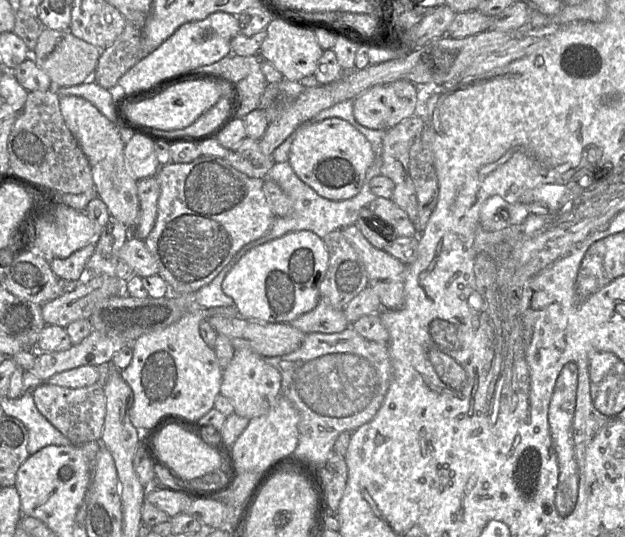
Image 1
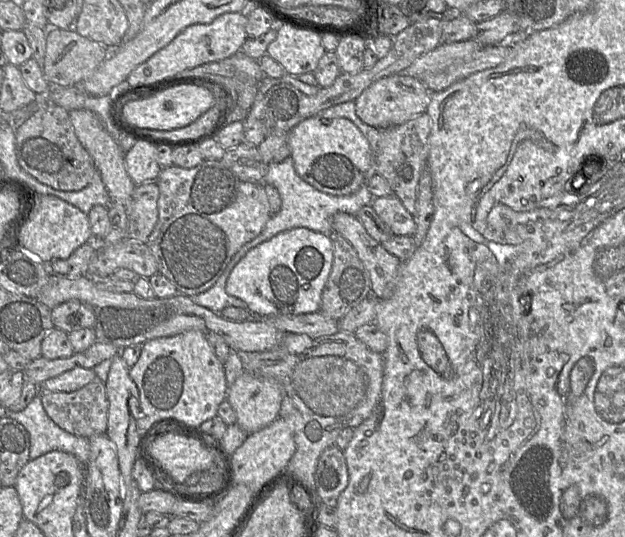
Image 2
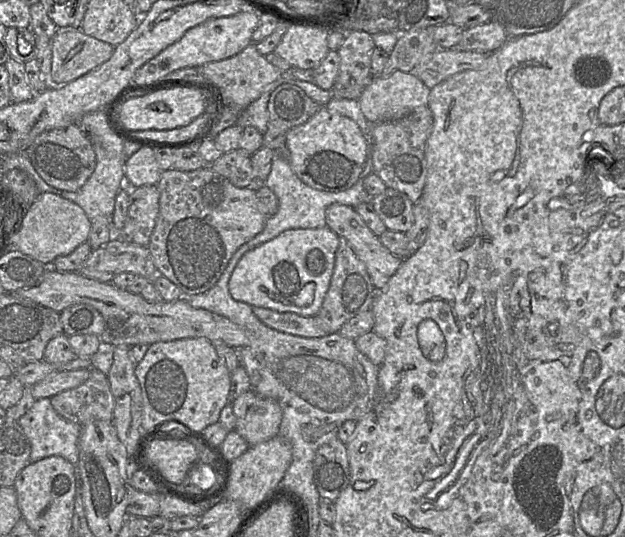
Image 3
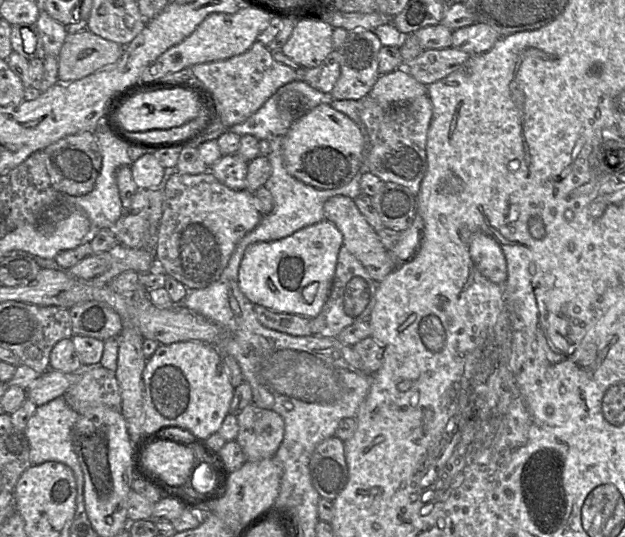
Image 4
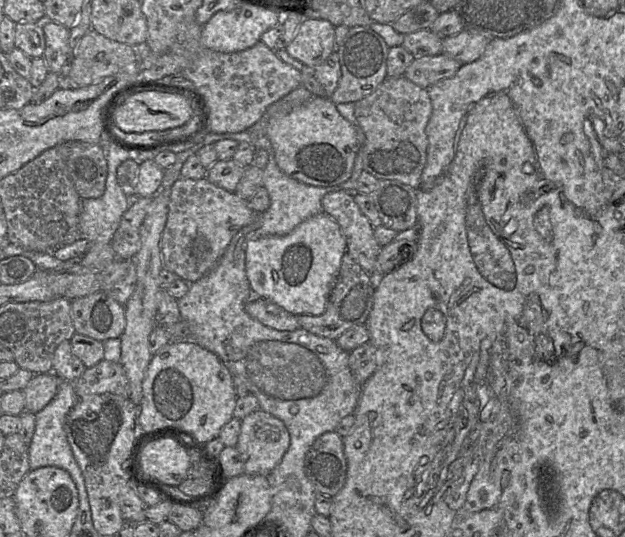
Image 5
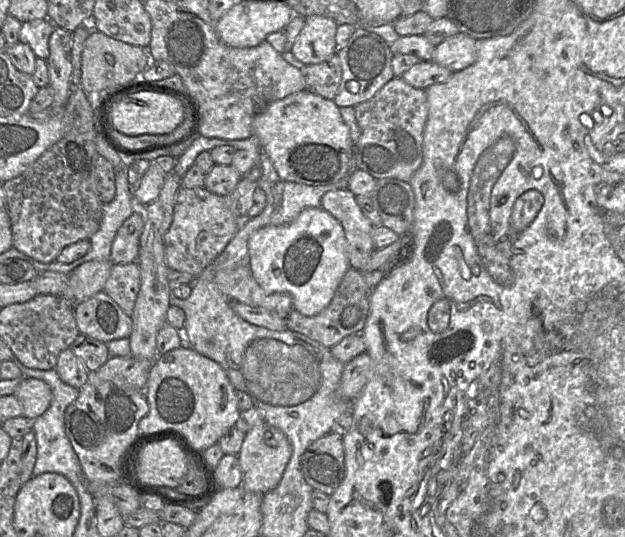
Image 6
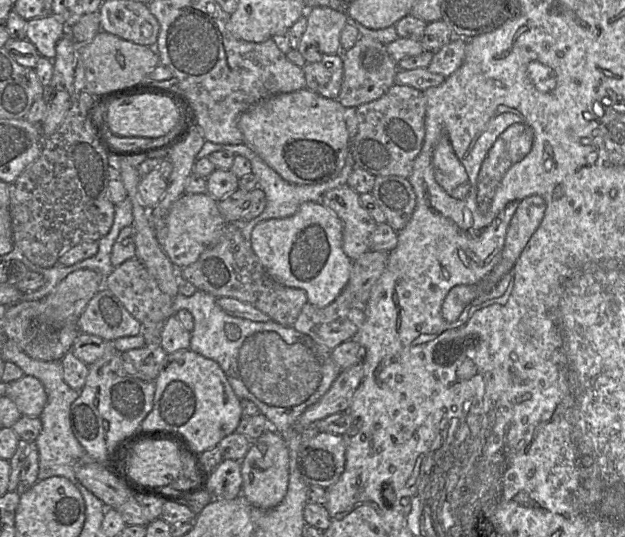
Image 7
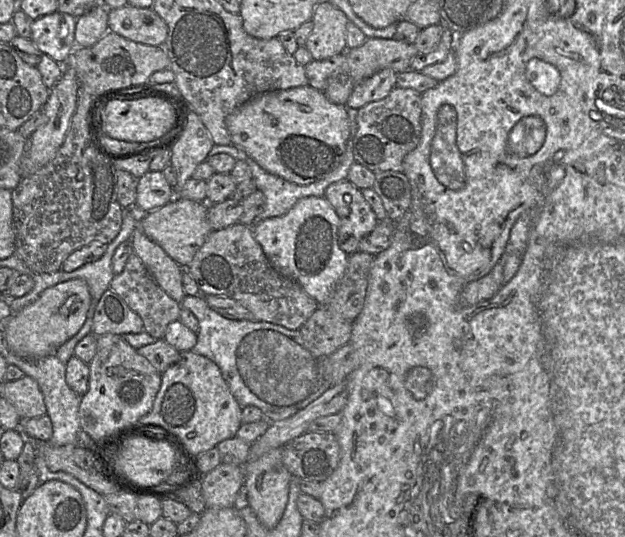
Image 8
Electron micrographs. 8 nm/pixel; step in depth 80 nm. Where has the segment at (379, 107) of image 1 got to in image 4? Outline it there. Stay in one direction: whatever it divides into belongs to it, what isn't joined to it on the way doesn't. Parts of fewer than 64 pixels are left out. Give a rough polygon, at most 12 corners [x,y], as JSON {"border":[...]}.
{"border":[[399,67],[379,75],[368,95],[389,108],[425,94],[427,86]]}

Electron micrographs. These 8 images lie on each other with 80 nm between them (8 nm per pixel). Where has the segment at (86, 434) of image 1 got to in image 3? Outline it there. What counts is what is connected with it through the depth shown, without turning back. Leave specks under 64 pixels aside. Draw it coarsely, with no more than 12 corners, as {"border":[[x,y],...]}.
{"border":[[108,376],[84,383],[52,396],[60,416],[80,425],[112,421]]}

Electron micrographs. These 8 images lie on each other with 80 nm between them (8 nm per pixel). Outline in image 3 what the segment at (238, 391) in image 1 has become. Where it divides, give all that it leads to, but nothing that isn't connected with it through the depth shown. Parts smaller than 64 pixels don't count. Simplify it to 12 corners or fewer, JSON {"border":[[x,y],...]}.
{"border":[[250,389],[233,401],[249,446],[279,434],[282,409]]}

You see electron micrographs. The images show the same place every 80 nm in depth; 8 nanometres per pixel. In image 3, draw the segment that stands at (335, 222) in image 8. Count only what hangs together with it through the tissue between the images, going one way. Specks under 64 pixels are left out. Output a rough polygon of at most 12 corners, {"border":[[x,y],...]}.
{"border":[[286,230],[241,257],[235,300],[316,316],[339,236]]}

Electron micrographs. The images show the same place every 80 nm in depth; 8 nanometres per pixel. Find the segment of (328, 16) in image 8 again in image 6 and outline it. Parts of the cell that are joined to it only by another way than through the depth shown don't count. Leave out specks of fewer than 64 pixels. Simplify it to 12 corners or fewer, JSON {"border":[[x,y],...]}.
{"border":[[304,17],[291,53],[314,65],[337,53],[338,25]]}

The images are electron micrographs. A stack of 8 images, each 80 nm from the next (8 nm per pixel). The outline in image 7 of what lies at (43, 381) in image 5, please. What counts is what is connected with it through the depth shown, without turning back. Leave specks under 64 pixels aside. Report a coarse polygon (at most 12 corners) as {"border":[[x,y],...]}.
{"border":[[25,374],[5,396],[21,415],[40,417],[47,401],[41,381]]}

